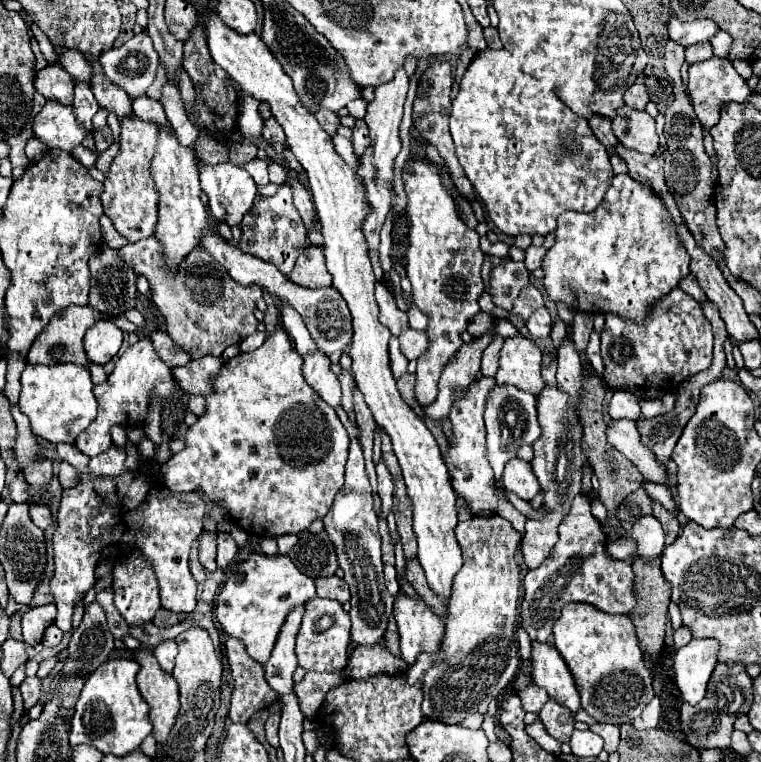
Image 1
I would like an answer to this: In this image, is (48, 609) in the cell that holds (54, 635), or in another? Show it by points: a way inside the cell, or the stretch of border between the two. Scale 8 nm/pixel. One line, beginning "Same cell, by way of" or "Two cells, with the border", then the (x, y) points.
Two cells, with the border (41, 643), (45, 630), (51, 624), (55, 623)

